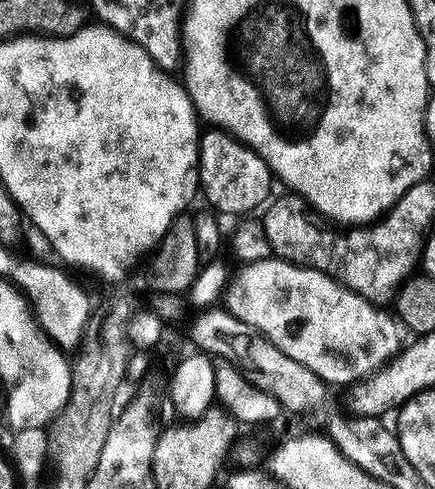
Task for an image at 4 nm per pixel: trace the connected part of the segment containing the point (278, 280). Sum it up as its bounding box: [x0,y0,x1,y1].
[223,259,401,386]

